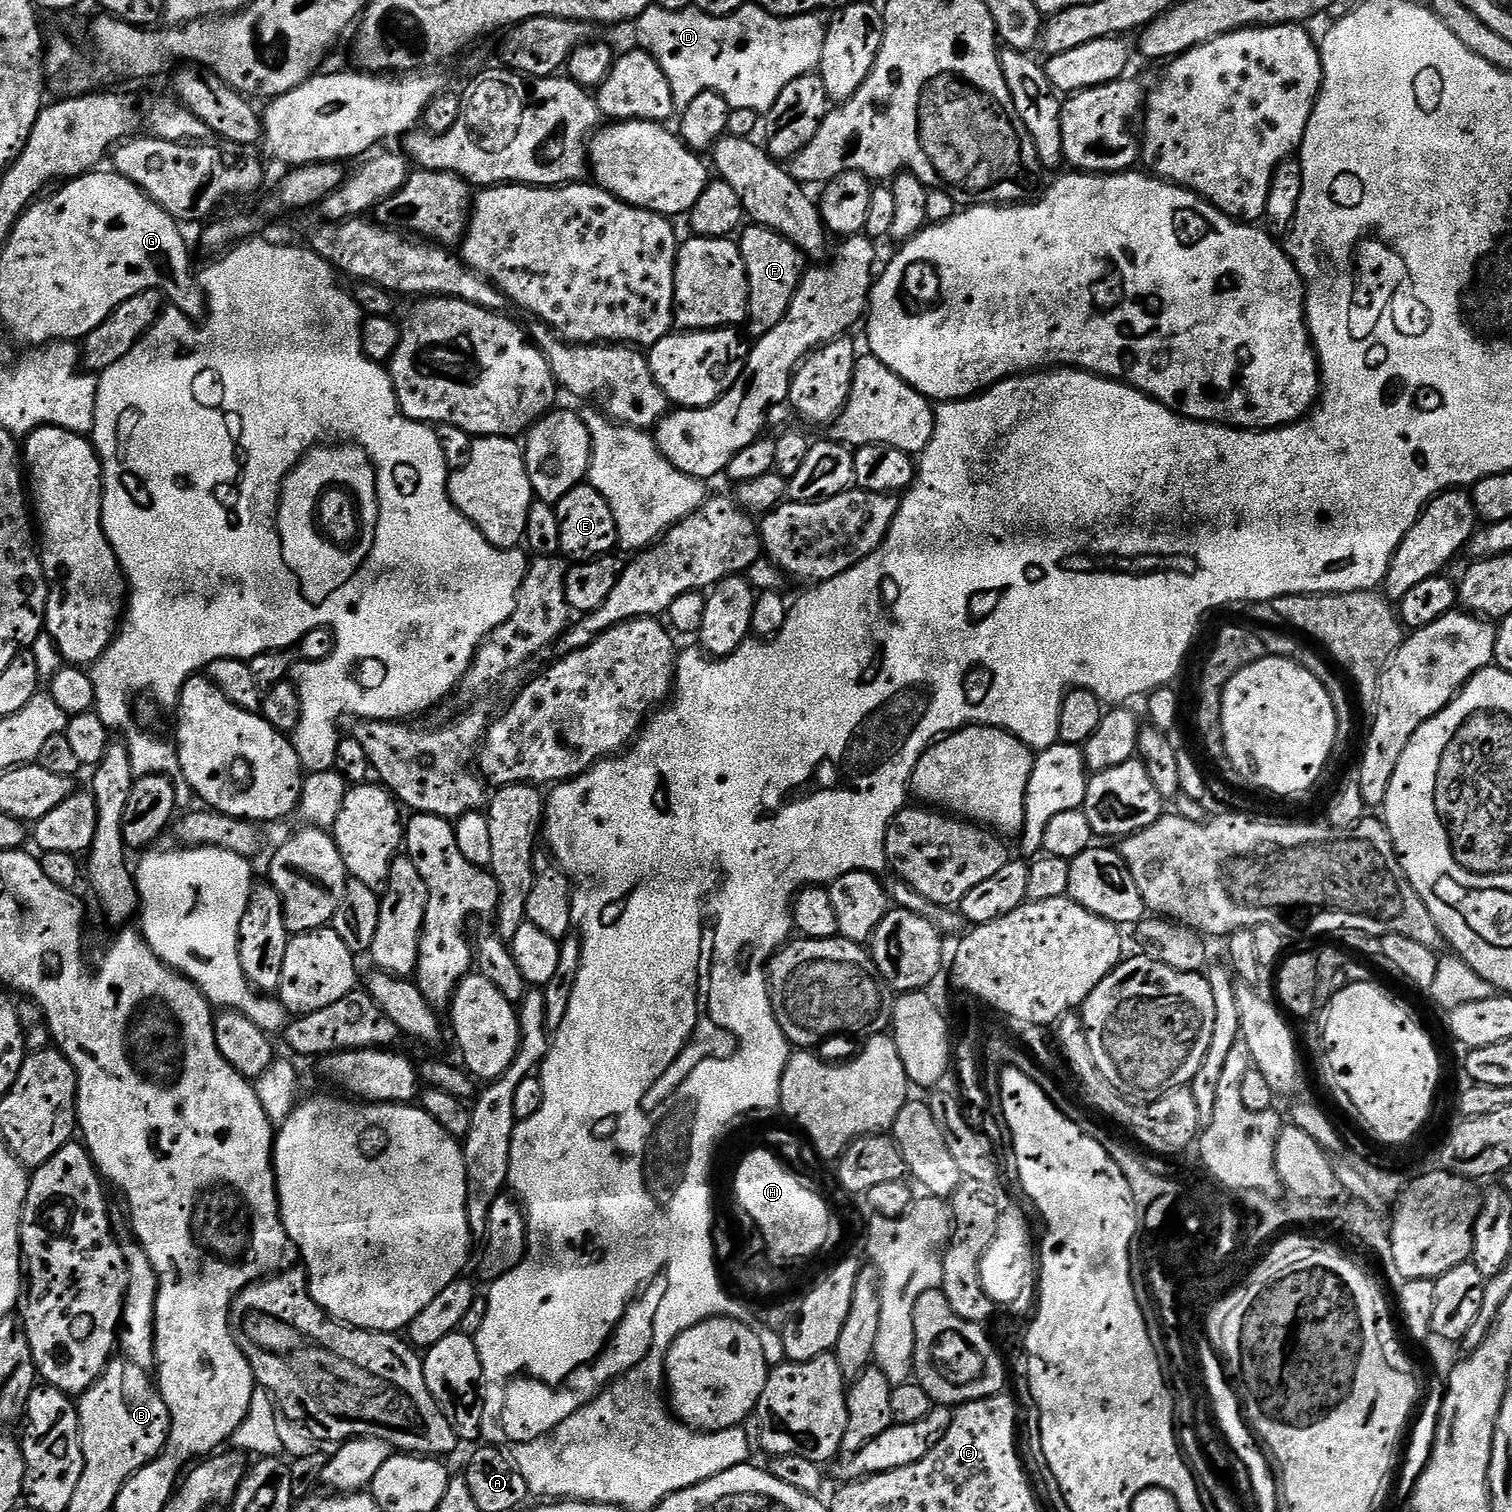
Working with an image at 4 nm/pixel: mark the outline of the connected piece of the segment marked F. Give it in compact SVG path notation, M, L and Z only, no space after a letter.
M745 227L739 233L738 243L748 271L748 320L759 330L778 326L800 285L800 277L806 271L805 257L792 241L769 228Z

